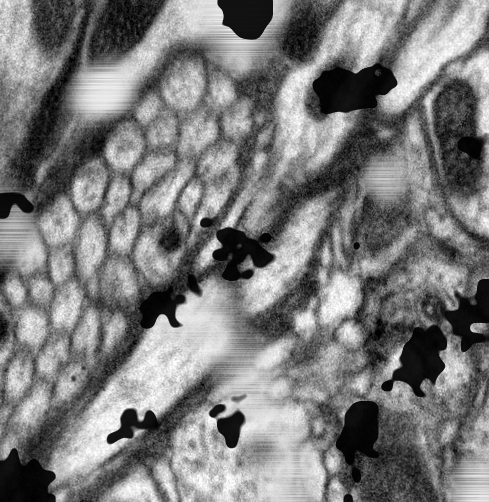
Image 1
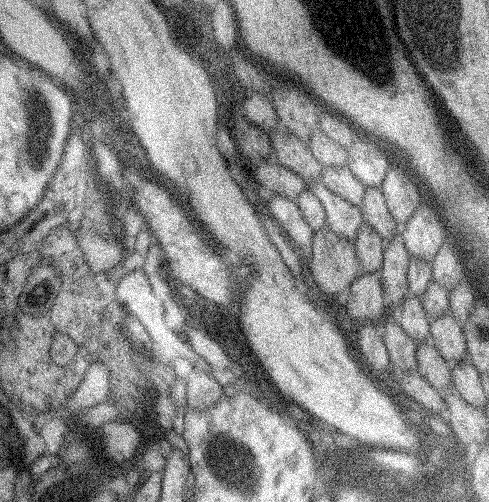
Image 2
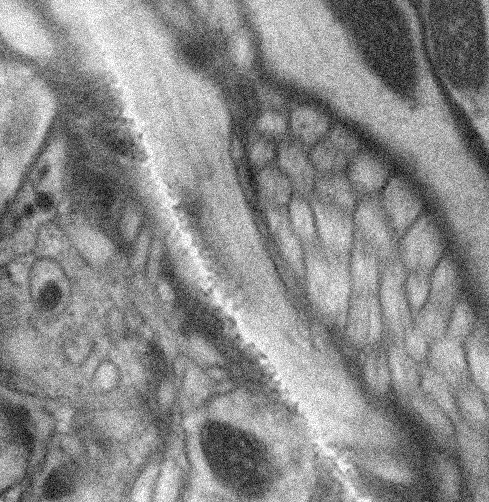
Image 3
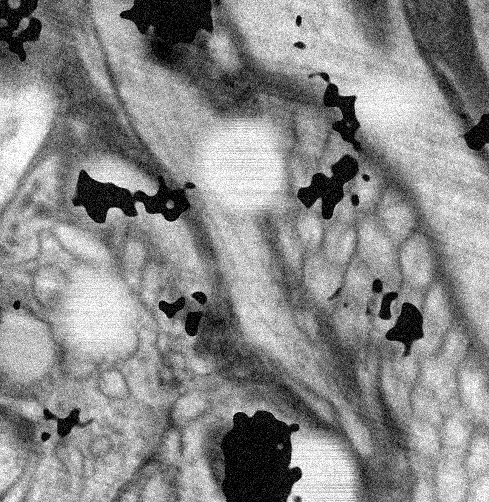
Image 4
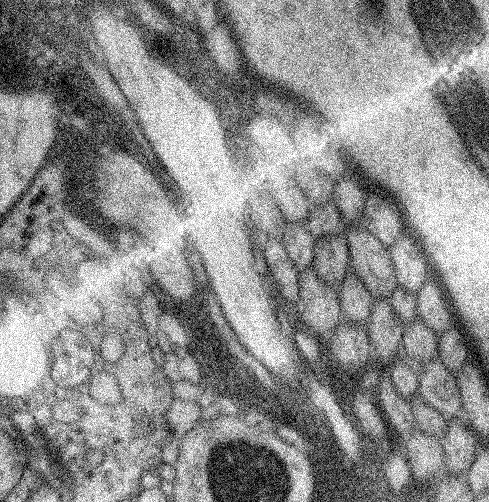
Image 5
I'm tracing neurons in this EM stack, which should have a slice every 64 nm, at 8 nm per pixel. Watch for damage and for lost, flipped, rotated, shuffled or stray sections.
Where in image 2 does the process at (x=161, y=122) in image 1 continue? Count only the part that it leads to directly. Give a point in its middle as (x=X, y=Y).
(x=326, y=154)

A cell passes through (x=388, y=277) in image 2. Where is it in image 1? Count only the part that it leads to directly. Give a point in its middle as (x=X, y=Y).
(x=91, y=243)

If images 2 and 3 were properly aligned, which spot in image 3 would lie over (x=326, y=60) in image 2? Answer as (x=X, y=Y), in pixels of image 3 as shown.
(x=357, y=76)

